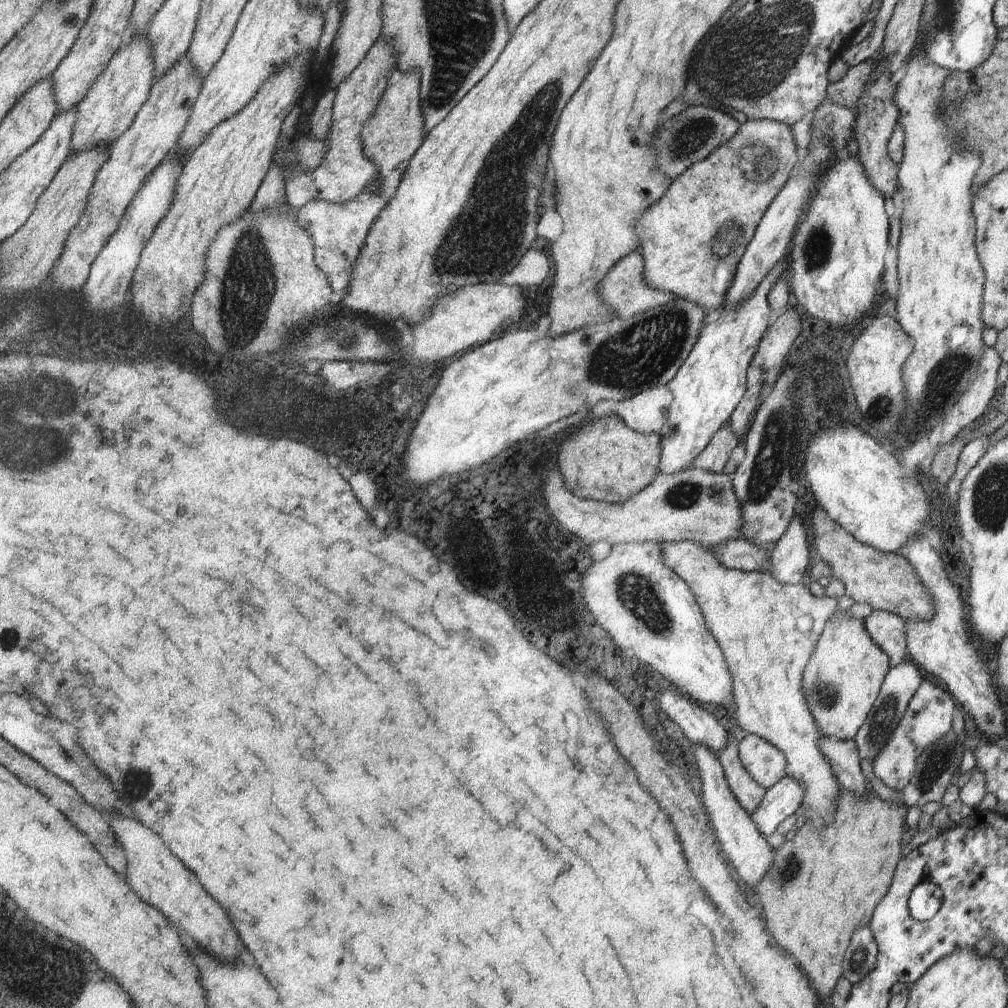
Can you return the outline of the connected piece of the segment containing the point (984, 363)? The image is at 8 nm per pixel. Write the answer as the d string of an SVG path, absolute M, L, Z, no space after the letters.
M993 347L982 348L974 379L943 415L942 421L926 434L931 446L948 443L961 428L969 426L984 413L994 396L995 377L1001 361Z

